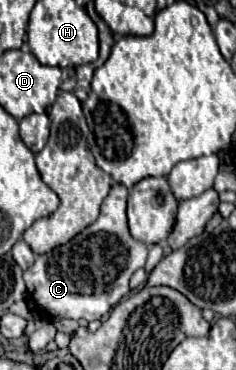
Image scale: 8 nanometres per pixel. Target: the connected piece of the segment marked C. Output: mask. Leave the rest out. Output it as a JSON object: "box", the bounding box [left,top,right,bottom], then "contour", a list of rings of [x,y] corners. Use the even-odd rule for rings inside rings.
{"box":[24,186,148,320],"contour":[[[112,186],[94,224],[90,224],[76,238],[64,246],[58,246],[50,254],[36,256],[34,266],[24,272],[28,294],[48,320],[100,320],[130,292],[128,280],[138,268],[144,268],[148,248],[144,242],[134,240],[128,232],[126,198],[128,192],[124,186]]]}

